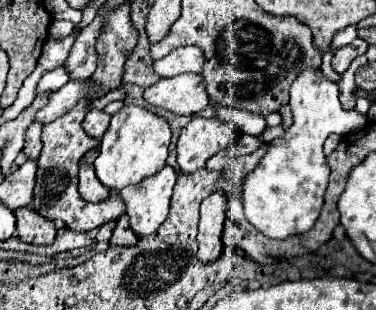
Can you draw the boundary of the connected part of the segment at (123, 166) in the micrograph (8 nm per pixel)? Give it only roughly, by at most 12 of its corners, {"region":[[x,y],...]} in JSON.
{"region":[[120,108],[94,160],[110,190],[164,168],[170,126]]}

